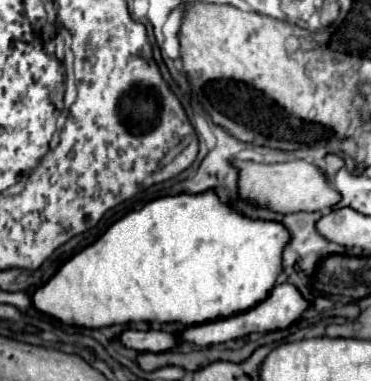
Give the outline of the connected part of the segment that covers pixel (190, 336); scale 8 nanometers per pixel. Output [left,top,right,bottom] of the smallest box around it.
[181,283,309,347]

